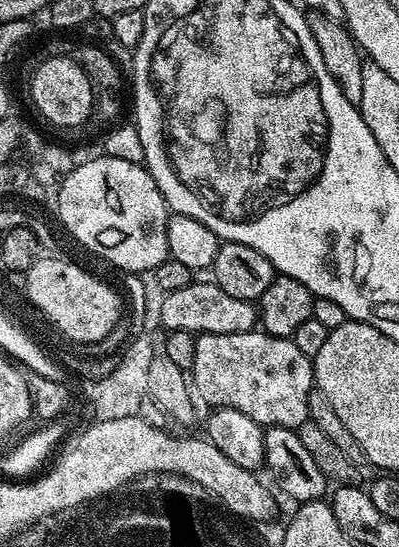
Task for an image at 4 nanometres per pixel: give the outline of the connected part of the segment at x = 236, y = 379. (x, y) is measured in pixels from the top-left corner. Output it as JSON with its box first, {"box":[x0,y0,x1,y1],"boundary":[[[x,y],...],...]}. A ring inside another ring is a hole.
{"box":[193,329,315,430],"boundary":[[[258,329],[250,330],[247,334],[201,334],[194,339],[195,342],[195,382],[193,378],[193,390],[196,395],[199,394],[208,402],[208,407],[222,408],[225,410],[236,410],[237,412],[245,412],[245,416],[249,416],[249,420],[253,420],[258,426],[270,428],[280,426],[281,428],[289,428],[295,430],[304,421],[308,421],[309,415],[309,392],[313,388],[315,381],[315,371],[313,369],[312,359],[305,356],[305,352],[301,352],[297,348],[297,344],[291,338],[278,338],[266,332],[260,332]]]}

